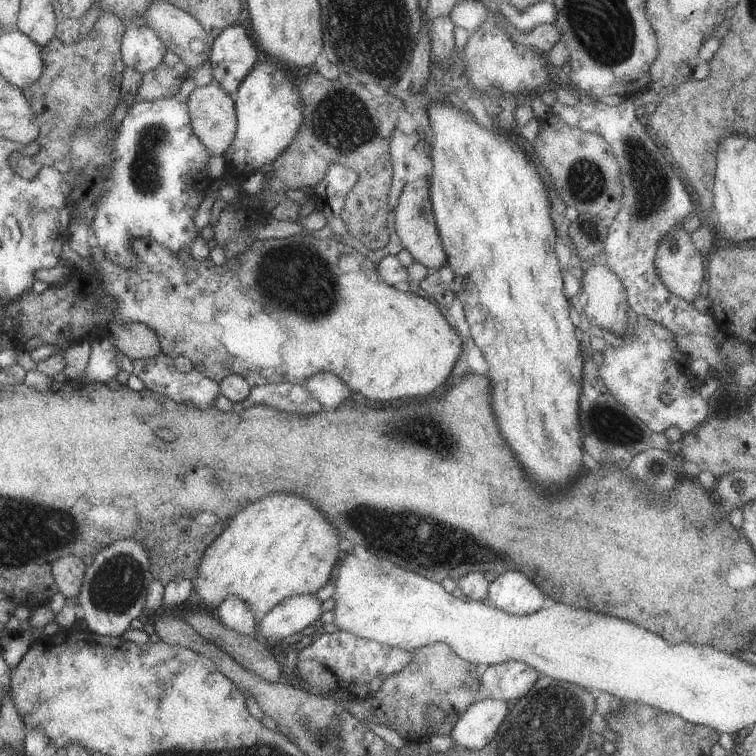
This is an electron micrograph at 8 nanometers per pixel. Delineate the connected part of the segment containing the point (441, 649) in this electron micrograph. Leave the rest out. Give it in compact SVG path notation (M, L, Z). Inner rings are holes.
M443 643L427 645L422 649L416 649L412 654L411 662L407 662L405 668L382 679L376 695L368 699L367 712L375 716L377 723L394 729L407 743L423 744L423 742L427 743L428 738L432 735L447 736L450 734L453 724L463 714L465 708L482 697L479 684L481 668L476 664L465 662L447 644ZM433 706L436 706L445 716L440 723L434 725L428 718L428 709Z

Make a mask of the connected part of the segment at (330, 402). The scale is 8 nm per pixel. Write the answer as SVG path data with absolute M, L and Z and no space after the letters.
M318 372L303 381L303 388L313 394L313 398L325 409L335 410L343 400L347 400L351 388L347 388L335 374Z

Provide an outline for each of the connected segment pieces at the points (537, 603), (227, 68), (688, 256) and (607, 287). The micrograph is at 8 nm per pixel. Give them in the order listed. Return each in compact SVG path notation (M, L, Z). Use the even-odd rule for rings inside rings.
M515 570L502 572L488 583L485 601L494 609L517 616L531 614L551 603L529 578Z
M234 23L223 28L211 40L209 49L208 60L213 81L232 96L262 57L245 27Z
M673 228L663 238L659 238L653 262L655 272L659 275L659 280L673 296L692 303L697 298L697 295L704 291L705 263L698 250L695 250L690 234L685 232L685 229Z
M605 264L588 267L580 278L581 297L584 299L582 311L588 322L600 328L607 338L619 338L626 330L627 308L626 292L621 280Z

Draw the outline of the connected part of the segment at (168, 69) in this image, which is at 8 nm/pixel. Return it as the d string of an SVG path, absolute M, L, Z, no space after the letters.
M159 63L153 70L142 74L137 95L143 101L155 101L160 98L169 98L179 92L181 70L178 67Z

